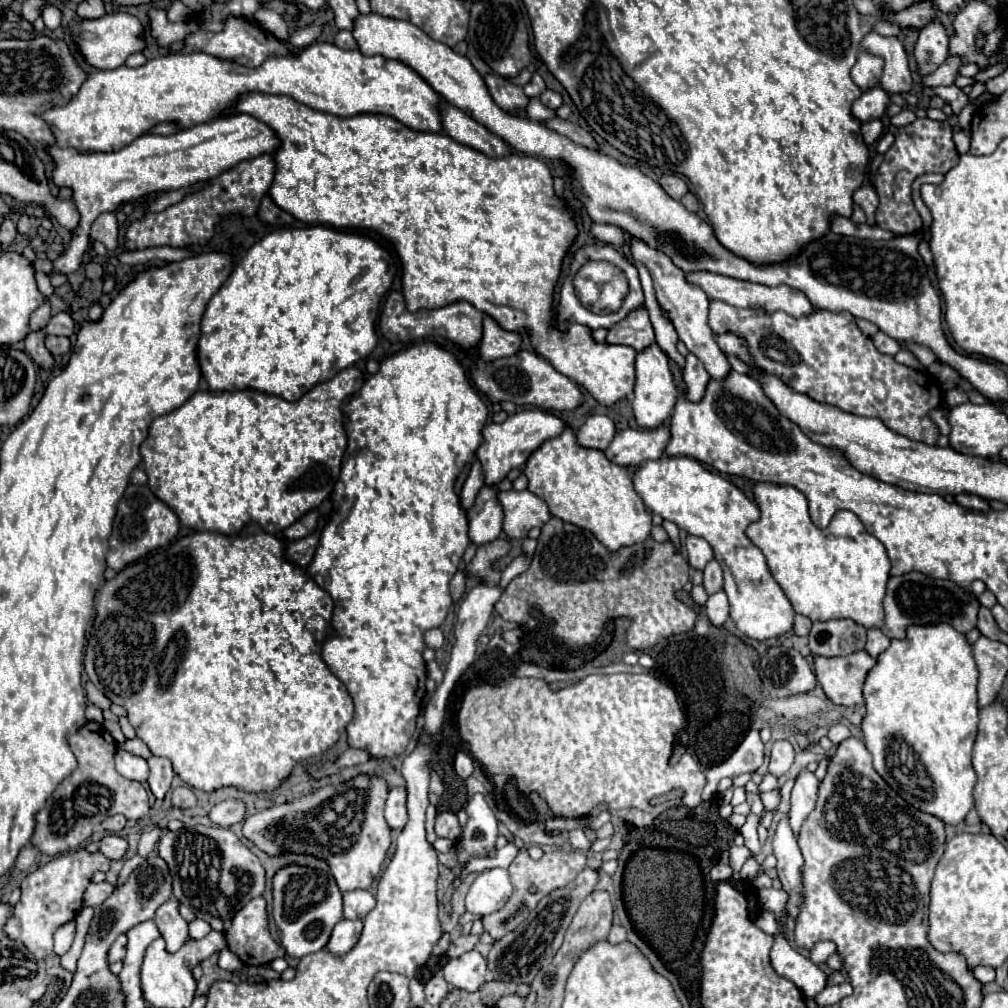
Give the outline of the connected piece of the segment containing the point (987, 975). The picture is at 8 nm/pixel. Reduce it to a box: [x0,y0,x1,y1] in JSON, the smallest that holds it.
[974,965,996,983]

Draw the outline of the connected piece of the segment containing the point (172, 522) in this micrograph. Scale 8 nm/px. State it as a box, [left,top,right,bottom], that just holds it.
[106,485,180,573]

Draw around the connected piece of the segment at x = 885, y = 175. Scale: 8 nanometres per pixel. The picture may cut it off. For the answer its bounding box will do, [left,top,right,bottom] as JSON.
[874,117,960,235]

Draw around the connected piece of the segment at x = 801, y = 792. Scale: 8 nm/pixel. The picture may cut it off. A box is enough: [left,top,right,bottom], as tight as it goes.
[788,771,818,837]

